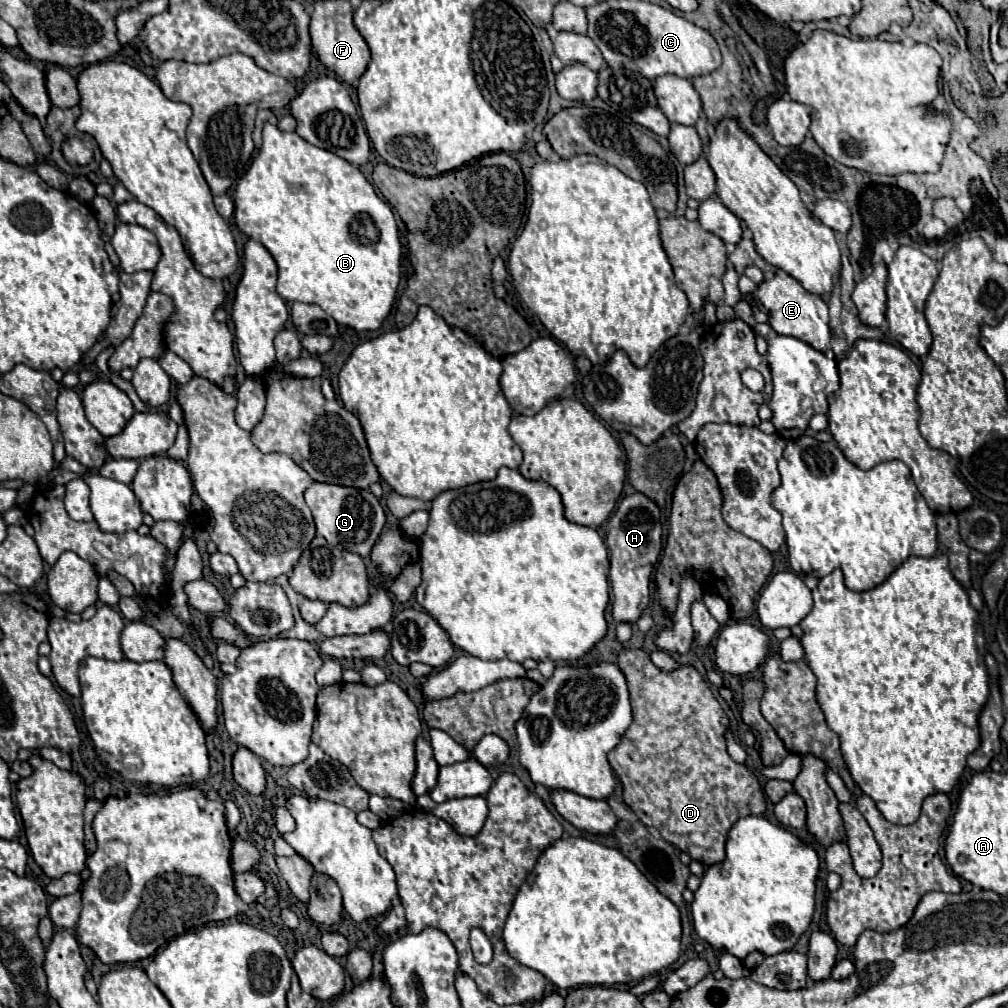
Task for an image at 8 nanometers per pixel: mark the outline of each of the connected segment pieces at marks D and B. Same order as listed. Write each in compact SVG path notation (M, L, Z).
M622 650L618 654L628 688L634 720L626 730L622 742L610 750L608 762L624 788L624 802L646 824L654 826L660 836L688 852L690 858L712 866L726 858L726 840L730 828L744 816L760 816L766 810L766 800L760 782L744 766L730 758L726 752L724 732L728 716L720 702L710 692L704 678L692 666L680 666L674 672L658 670L644 650Z
M264 124L264 144L234 190L238 228L262 242L278 264L276 292L288 302L318 304L338 324L356 332L378 330L392 310L400 284L402 246L392 208L348 160L308 144L296 132L282 132Z

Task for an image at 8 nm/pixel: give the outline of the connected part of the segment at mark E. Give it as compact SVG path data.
M776 274L774 278L758 284L756 290L752 292L752 304L756 304L762 312L770 316L770 326L778 334L794 336L820 352L826 352L830 348L832 332L828 326L828 304L818 294L804 290L804 286L792 276Z

